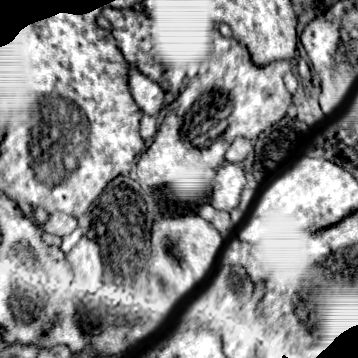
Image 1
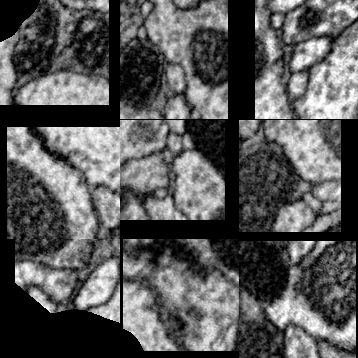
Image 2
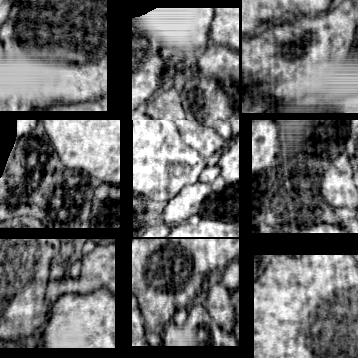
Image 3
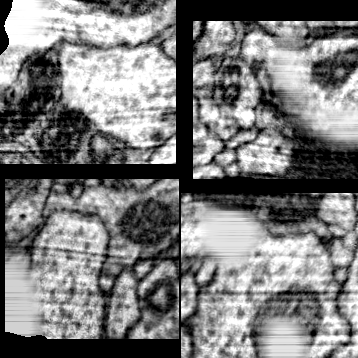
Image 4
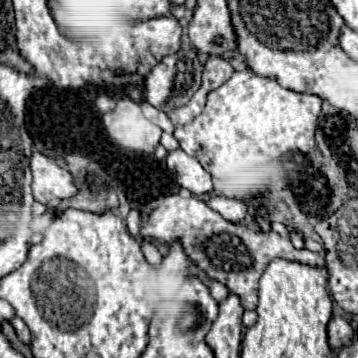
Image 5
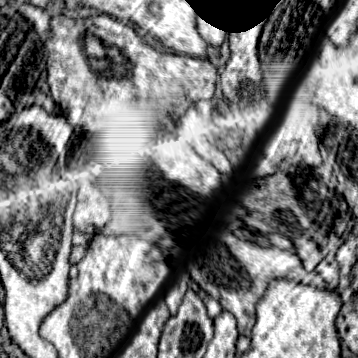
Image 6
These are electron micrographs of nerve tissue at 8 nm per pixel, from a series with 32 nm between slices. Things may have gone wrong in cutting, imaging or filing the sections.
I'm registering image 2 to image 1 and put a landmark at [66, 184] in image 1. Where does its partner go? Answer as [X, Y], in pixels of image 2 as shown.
[335, 157]

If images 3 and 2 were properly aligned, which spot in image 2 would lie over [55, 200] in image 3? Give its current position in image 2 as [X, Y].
[80, 33]

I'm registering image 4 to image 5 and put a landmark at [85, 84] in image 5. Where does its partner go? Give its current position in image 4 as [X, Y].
[306, 126]

